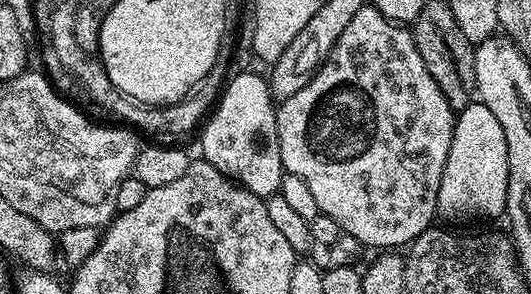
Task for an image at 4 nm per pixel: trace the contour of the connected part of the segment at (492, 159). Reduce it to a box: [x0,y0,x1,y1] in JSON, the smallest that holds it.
[438,101,508,219]

